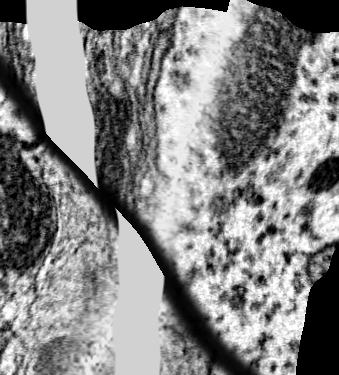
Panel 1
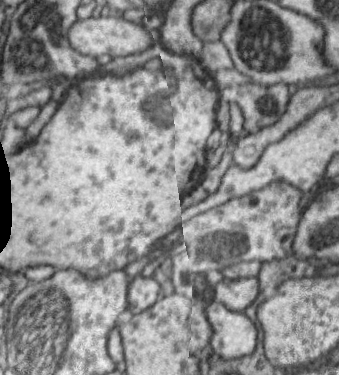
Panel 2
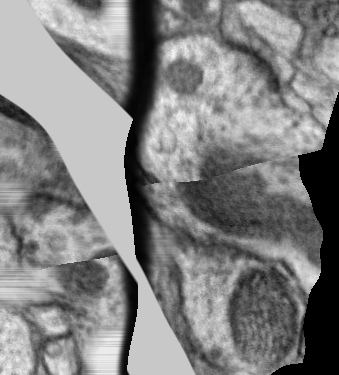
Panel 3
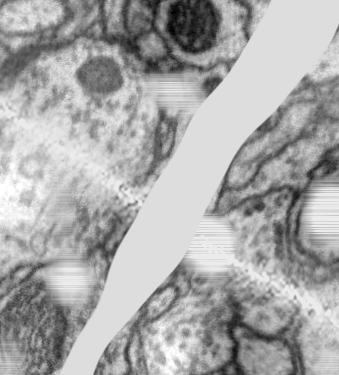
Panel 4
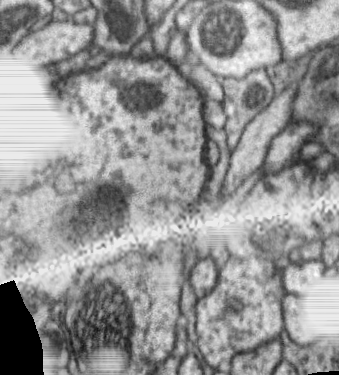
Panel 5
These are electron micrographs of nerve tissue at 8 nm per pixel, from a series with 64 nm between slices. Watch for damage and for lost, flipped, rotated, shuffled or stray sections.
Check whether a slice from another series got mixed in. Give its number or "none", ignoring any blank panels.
1

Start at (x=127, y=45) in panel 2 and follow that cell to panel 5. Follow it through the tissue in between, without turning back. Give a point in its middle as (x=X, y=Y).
(x=57, y=42)

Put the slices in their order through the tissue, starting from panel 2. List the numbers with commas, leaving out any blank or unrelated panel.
2, 4, 5, 3

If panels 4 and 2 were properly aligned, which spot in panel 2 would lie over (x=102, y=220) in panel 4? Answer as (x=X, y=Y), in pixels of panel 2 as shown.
(x=134, y=242)

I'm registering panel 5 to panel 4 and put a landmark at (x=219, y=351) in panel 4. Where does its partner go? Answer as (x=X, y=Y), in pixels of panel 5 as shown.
(x=270, y=323)

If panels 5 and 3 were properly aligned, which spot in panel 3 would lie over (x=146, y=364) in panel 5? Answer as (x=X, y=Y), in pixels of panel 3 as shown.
(x=219, y=358)

